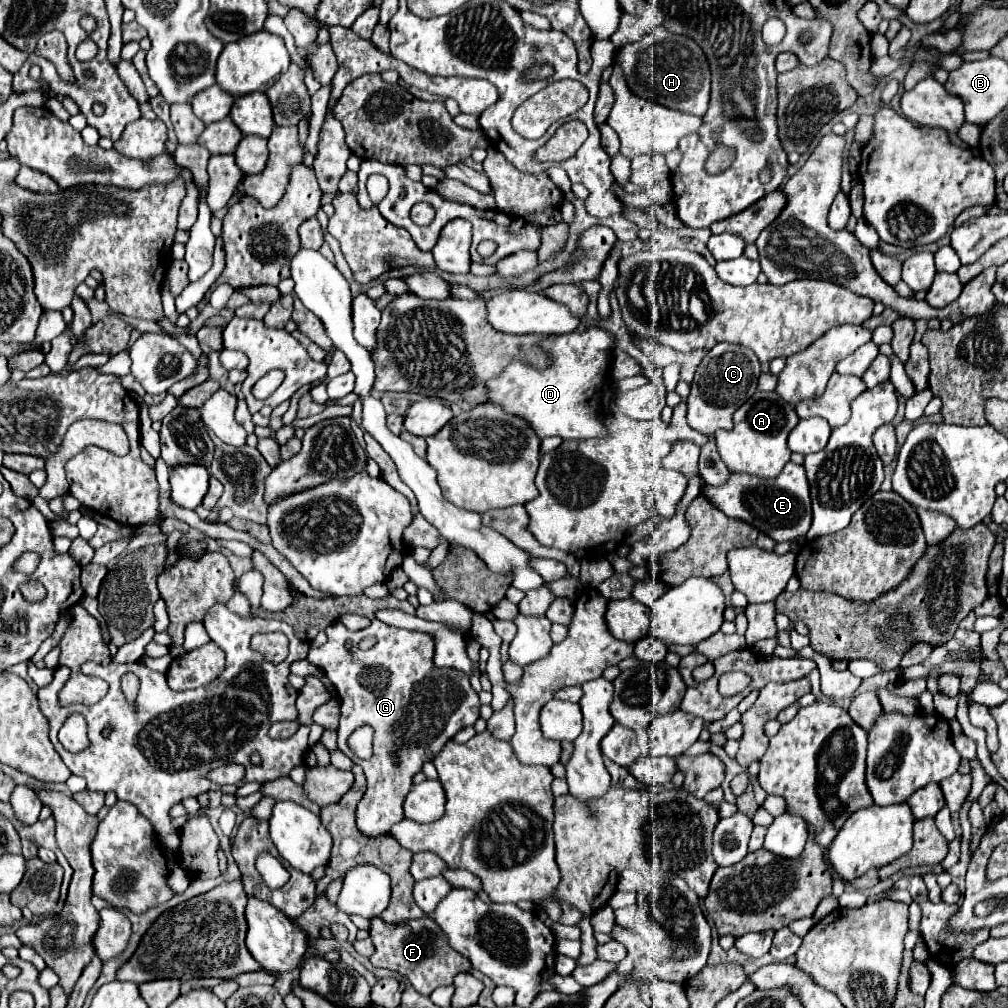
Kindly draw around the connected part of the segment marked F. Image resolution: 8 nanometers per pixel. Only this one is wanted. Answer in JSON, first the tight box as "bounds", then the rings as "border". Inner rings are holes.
{"bounds":[369,917,471,995],"border":[[[375,917],[375,919],[371,919],[371,939],[375,945],[375,953],[369,957],[371,965],[401,973],[403,977],[409,979],[409,983],[421,995],[431,995],[433,989],[451,985],[453,977],[457,973],[471,969],[469,959],[465,959],[461,953],[457,953],[449,945],[447,937],[443,935],[441,927],[437,925],[437,921],[433,917],[411,919],[411,921],[405,921],[399,925],[385,923],[383,919]]]}

